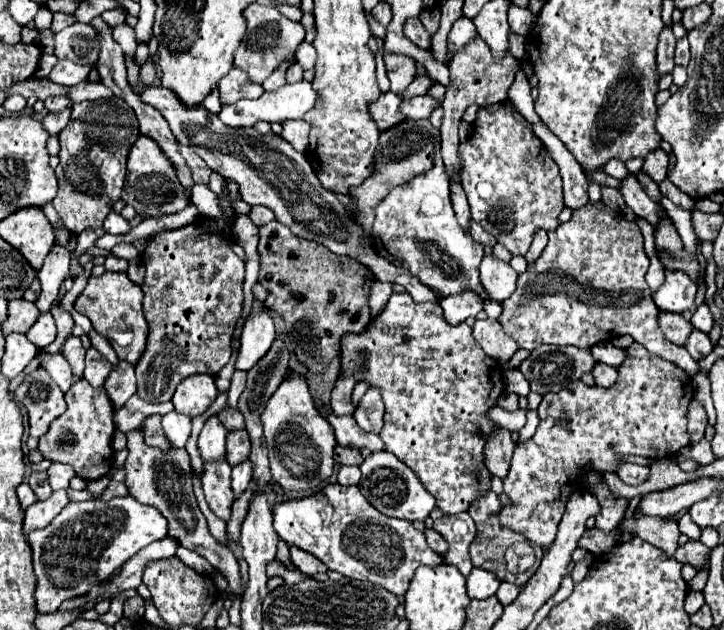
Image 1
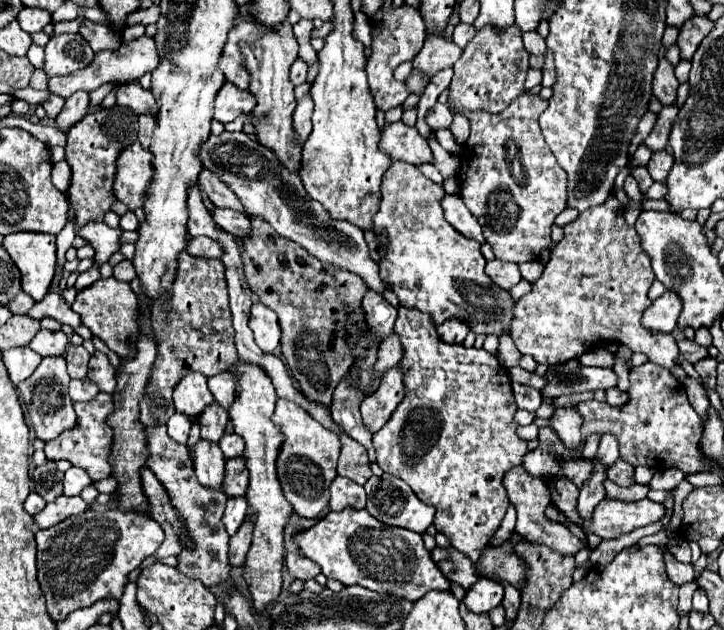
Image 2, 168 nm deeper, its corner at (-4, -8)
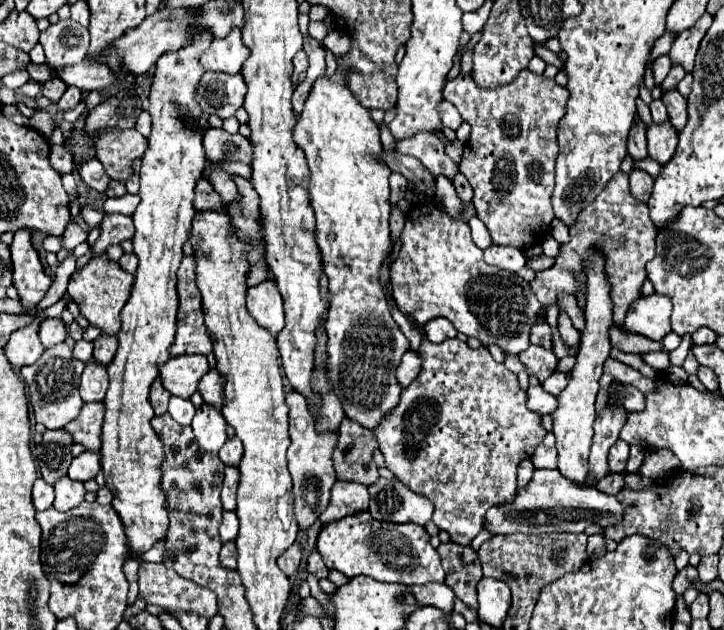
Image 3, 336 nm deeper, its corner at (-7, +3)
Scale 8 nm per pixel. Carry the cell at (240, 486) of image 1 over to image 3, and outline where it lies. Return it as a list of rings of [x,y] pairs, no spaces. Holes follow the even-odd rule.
[[[224,512],[224,520],[220,526],[220,540],[222,544],[226,542],[234,542],[238,536],[238,520],[234,512]]]

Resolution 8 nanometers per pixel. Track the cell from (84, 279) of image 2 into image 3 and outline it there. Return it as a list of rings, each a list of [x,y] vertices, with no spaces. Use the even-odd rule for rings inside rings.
[[[104,214],[100,230],[102,230],[102,234],[94,244],[94,256],[104,254],[110,244],[120,244],[134,236],[132,218],[122,216],[122,214]]]

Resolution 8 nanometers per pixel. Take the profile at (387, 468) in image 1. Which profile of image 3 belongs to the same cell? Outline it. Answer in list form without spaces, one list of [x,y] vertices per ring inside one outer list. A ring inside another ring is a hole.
[[[380,478],[372,484],[370,490],[370,516],[378,522],[394,522],[394,524],[418,524],[424,526],[434,508],[426,496],[410,492],[400,480],[384,480]]]

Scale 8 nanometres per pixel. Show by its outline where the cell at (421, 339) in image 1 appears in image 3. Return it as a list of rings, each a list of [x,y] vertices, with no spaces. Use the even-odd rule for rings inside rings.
[[[458,338],[440,344],[422,340],[418,356],[422,358],[420,376],[402,390],[396,412],[392,412],[392,416],[384,420],[384,428],[378,428],[374,434],[386,458],[386,468],[412,492],[426,496],[434,504],[432,522],[448,532],[452,542],[468,546],[482,530],[484,512],[492,508],[492,504],[512,500],[516,494],[516,468],[520,460],[534,454],[546,430],[542,428],[542,416],[528,410],[526,392],[520,388],[516,374],[500,366],[486,348],[472,350]]]

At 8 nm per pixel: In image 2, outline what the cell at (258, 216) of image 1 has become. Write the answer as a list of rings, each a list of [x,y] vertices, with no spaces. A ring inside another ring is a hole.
[[[217,209],[213,211],[213,219],[219,227],[223,227],[227,233],[231,235],[249,235],[251,231],[251,219],[247,213],[243,211],[235,211],[235,209]]]

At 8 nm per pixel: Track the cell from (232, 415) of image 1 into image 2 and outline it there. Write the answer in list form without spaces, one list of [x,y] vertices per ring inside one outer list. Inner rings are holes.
[[[229,433],[229,435],[223,435],[223,437],[221,437],[219,447],[221,447],[223,455],[229,459],[229,457],[241,455],[243,449],[245,449],[245,443],[243,443],[243,439],[241,439],[237,433]]]

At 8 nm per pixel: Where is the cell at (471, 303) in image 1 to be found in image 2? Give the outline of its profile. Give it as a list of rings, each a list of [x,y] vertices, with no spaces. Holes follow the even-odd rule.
[[[447,319],[437,325],[437,333],[441,333],[441,339],[447,339],[447,343],[463,343],[469,333],[469,323],[463,319]]]

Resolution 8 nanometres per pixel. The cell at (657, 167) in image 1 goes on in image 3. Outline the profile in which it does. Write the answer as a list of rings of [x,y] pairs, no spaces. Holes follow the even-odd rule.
[[[666,120],[662,124],[652,122],[648,128],[648,156],[652,156],[656,162],[666,164],[672,154],[676,152],[678,144],[678,132],[674,126]]]

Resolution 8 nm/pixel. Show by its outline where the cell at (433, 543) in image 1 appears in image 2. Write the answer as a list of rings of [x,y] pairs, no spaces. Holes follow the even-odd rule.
[[[435,547],[431,551],[431,557],[437,563],[437,567],[441,569],[441,573],[445,573],[445,577],[449,577],[451,581],[463,585],[465,589],[469,589],[479,579],[479,575],[473,571],[471,559],[465,557],[465,555],[461,555],[453,547],[449,547],[449,549]]]

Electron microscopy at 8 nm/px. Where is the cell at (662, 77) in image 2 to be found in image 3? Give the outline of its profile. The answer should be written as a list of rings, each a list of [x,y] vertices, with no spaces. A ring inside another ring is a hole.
[[[670,90],[662,96],[664,106],[668,108],[668,118],[672,122],[672,126],[680,132],[686,126],[688,120],[688,110],[686,110],[686,98],[678,92],[678,90]]]

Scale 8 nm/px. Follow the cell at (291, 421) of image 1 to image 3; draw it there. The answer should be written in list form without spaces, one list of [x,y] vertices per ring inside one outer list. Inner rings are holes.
[[[292,390],[286,392],[286,404],[290,406],[292,444],[288,448],[288,470],[294,482],[294,516],[296,516],[298,526],[306,530],[318,520],[318,516],[330,504],[330,488],[336,482],[336,476],[332,472],[332,448],[336,446],[338,436],[316,434],[314,418],[306,408],[304,396],[300,396],[298,392],[292,392]]]

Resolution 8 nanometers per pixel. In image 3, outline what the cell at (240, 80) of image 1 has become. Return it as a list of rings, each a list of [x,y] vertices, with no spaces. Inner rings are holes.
[[[204,72],[200,84],[196,88],[196,102],[206,116],[216,114],[218,118],[230,118],[244,102],[244,78],[240,74],[220,74],[220,72]]]

